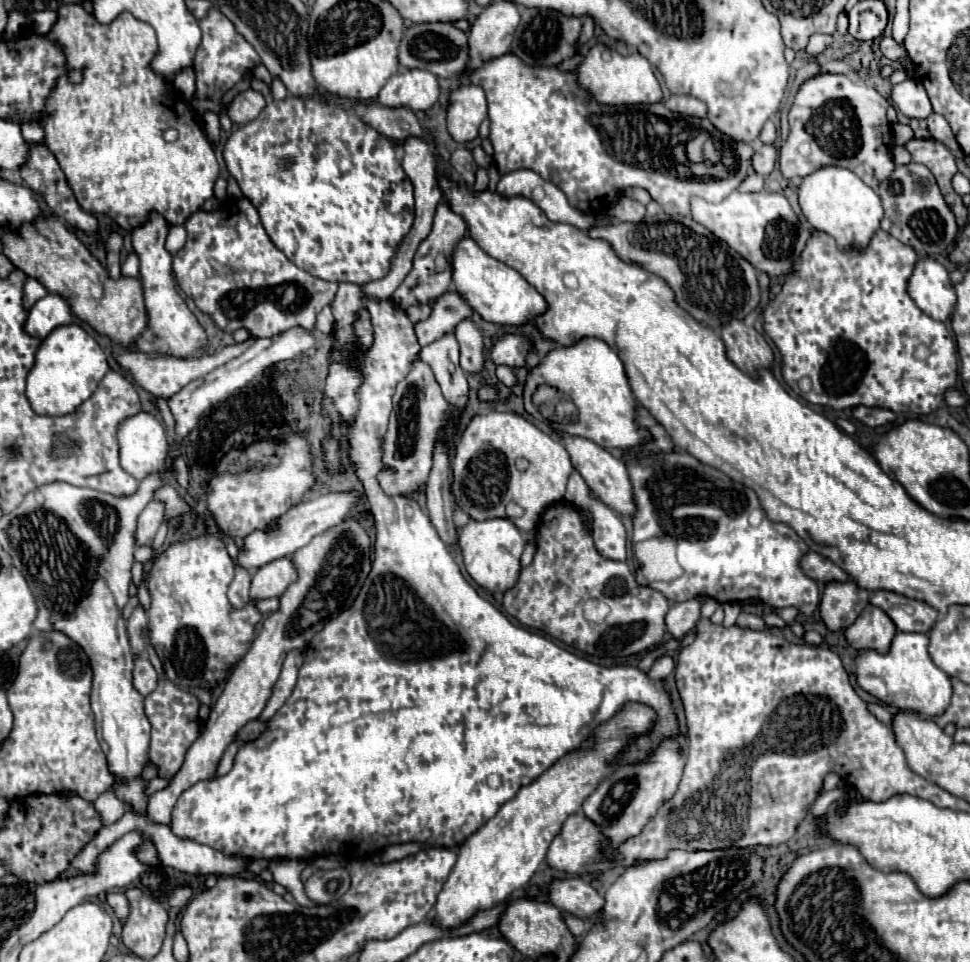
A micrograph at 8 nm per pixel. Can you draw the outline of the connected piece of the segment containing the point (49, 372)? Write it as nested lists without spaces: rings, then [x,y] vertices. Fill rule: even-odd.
[[[66,324],[56,328],[46,340],[42,340],[34,368],[28,374],[26,396],[34,412],[42,416],[64,416],[74,412],[84,400],[88,400],[98,386],[98,382],[108,372],[108,362],[104,350],[98,342],[78,324]]]

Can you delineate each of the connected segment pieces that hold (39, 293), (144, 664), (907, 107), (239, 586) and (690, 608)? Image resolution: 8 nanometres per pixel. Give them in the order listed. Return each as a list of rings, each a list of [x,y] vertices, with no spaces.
[[[28,278],[28,280],[24,282],[24,296],[22,296],[24,308],[30,310],[32,304],[34,304],[36,300],[40,300],[42,296],[46,296],[46,294],[48,294],[48,290],[46,290],[36,278]]]
[[[136,658],[136,666],[134,666],[134,688],[138,692],[142,692],[142,696],[148,696],[158,684],[158,674],[154,670],[154,666],[150,664],[150,660],[146,658]]]
[[[904,80],[896,86],[892,86],[892,102],[894,106],[908,118],[928,118],[932,112],[930,100],[926,90],[922,88],[922,82],[918,80]]]
[[[236,566],[236,576],[228,588],[228,600],[234,608],[242,608],[250,602],[250,596],[248,596],[248,588],[250,588],[250,580],[252,580],[252,574],[238,568]]]
[[[696,600],[678,602],[674,604],[666,614],[666,626],[668,632],[674,638],[686,636],[690,630],[696,628],[696,622],[700,620],[700,604]]]

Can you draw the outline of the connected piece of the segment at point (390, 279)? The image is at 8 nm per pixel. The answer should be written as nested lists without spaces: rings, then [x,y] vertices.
[[[408,138],[404,142],[404,158],[402,158],[402,168],[406,172],[406,176],[410,178],[412,186],[414,186],[414,200],[416,200],[416,212],[414,212],[414,224],[410,228],[410,232],[404,236],[402,244],[398,246],[394,258],[392,258],[392,264],[390,264],[390,272],[380,278],[380,280],[374,280],[374,282],[368,282],[362,286],[362,294],[366,300],[390,300],[390,296],[394,294],[394,290],[402,284],[402,280],[406,278],[406,272],[410,272],[412,268],[412,258],[414,258],[414,252],[418,248],[418,244],[430,234],[430,228],[432,228],[432,220],[434,220],[434,214],[436,214],[436,208],[438,204],[442,202],[442,190],[438,188],[438,180],[436,180],[436,148],[434,148],[434,142],[432,140],[424,140],[424,138]]]

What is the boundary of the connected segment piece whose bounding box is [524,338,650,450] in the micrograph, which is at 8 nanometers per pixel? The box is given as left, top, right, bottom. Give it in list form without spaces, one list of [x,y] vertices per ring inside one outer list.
[[[580,338],[572,346],[562,346],[550,350],[536,368],[528,370],[528,378],[524,390],[530,392],[530,378],[536,378],[540,384],[548,384],[568,394],[576,406],[576,418],[572,424],[562,426],[560,430],[572,436],[582,436],[592,440],[602,448],[618,448],[628,450],[642,440],[650,438],[646,430],[642,430],[634,420],[634,408],[638,402],[630,392],[626,372],[618,354],[598,338]]]

